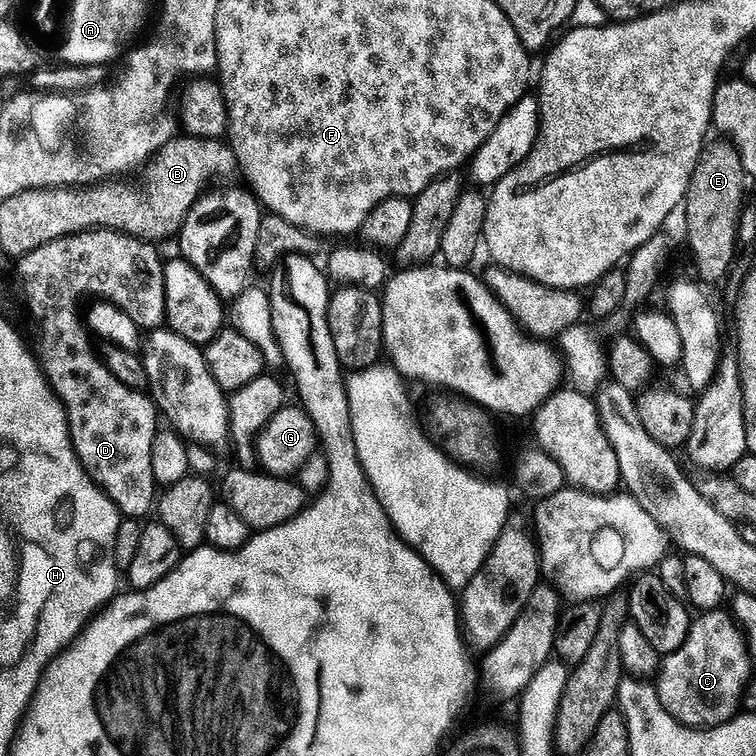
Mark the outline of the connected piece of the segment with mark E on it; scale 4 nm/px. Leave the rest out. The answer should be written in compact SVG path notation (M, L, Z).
M723 138L714 140L705 143L700 152L682 205L682 224L692 224L692 240L686 244L686 248L689 253L696 248L690 256L692 260L700 256L700 265L696 268L704 268L704 274L699 279L708 276L704 282L708 286L716 286L732 264L738 245L738 220L732 217L732 208L739 206L746 181L746 173L740 165L736 148Z

